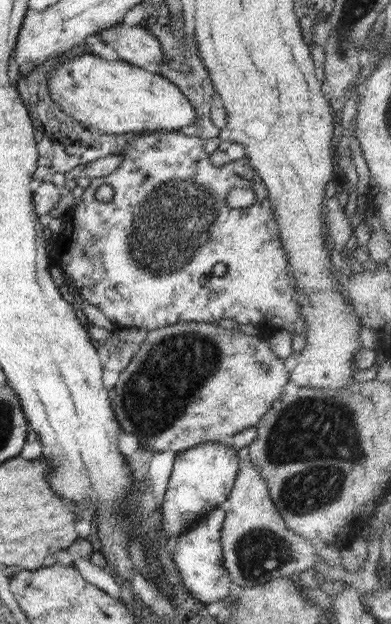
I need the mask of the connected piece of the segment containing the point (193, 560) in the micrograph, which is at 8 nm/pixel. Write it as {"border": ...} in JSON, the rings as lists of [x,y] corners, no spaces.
{"border":[[[219,508],[207,512],[201,520],[197,520],[193,526],[183,530],[183,534],[177,537],[173,560],[181,582],[185,584],[188,592],[195,596],[195,600],[203,604],[225,601],[231,592],[233,580],[229,572],[223,566],[223,550],[221,544],[221,531],[226,513]]]}

